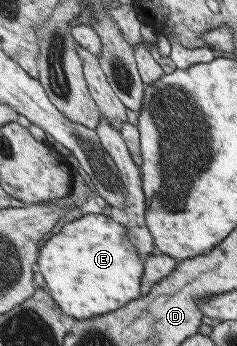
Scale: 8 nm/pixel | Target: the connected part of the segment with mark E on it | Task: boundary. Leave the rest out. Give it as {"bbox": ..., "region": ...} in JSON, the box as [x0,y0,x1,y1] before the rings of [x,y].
{"bbox":[38,214,146,318],"region":[[[86,214],[84,217],[69,221],[66,223],[57,234],[53,234],[43,246],[40,246],[40,262],[38,262],[39,272],[46,280],[52,298],[56,300],[56,304],[62,308],[64,314],[74,316],[74,318],[92,318],[92,316],[106,315],[110,311],[118,311],[118,308],[125,307],[130,303],[130,300],[136,300],[143,296],[142,294],[142,277],[144,277],[144,263],[146,260],[139,254],[139,250],[135,244],[132,244],[131,237],[128,236],[128,228],[124,224],[119,224],[104,214]]]}

